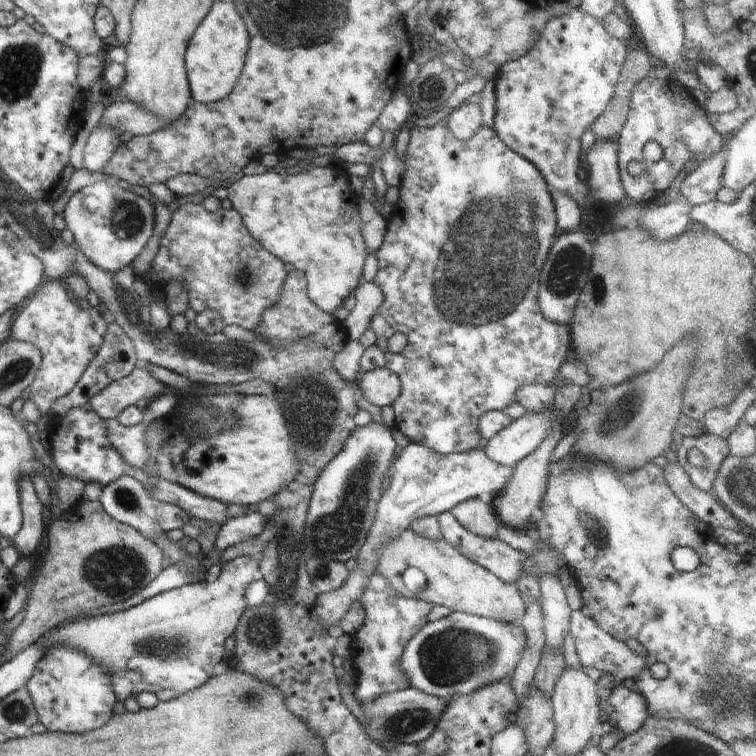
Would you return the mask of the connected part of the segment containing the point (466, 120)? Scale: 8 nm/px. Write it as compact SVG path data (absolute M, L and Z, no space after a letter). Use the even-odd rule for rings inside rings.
M471 102L459 104L445 120L447 128L456 139L470 139L482 126L481 109Z

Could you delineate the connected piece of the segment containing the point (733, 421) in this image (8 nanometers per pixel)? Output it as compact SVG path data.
M750 386L746 387L728 407L711 409L702 420L706 425L706 433L726 439L734 430L744 413L753 404L755 393Z

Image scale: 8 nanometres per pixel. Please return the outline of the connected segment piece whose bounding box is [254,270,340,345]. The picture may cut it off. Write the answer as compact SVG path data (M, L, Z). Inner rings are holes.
M294 270L287 274L280 301L265 311L259 326L254 331L261 335L265 333L266 342L272 345L290 345L332 323L338 324L340 321L334 315L321 312L307 298L305 275L301 271Z

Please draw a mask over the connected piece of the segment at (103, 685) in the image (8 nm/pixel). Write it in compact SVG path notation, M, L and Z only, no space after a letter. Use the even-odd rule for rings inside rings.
M55 645L36 665L26 684L39 722L46 731L84 734L102 728L113 716L117 699L111 675L82 650Z

